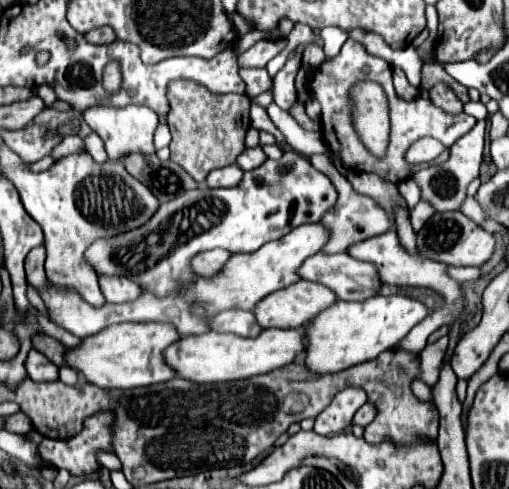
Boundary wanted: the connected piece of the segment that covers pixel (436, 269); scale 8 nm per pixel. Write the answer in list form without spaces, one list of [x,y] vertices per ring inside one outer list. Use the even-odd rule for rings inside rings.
[[[395,229],[391,231],[385,231],[381,235],[375,235],[375,237],[369,237],[361,243],[355,243],[347,249],[347,253],[359,261],[365,261],[365,263],[373,263],[377,267],[377,273],[379,273],[379,279],[387,285],[415,285],[415,287],[429,287],[429,289],[435,289],[437,293],[441,293],[445,297],[445,307],[437,309],[435,313],[427,315],[425,321],[421,321],[419,325],[415,325],[407,335],[405,339],[401,339],[399,347],[403,351],[411,351],[411,353],[421,353],[425,343],[427,343],[427,337],[439,329],[441,325],[451,325],[453,321],[459,319],[461,311],[463,311],[463,295],[461,295],[461,289],[459,289],[459,283],[449,279],[445,269],[447,265],[443,263],[437,263],[437,261],[431,261],[431,259],[423,259],[421,255],[409,255],[401,243],[399,243],[399,237],[395,233]]]

